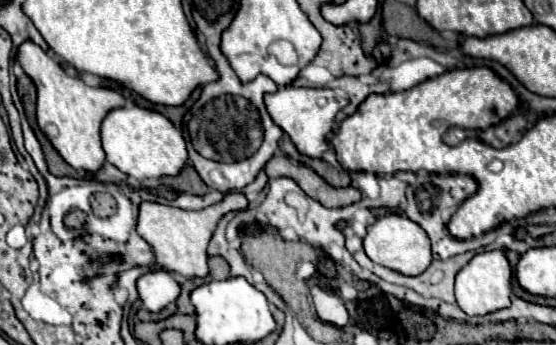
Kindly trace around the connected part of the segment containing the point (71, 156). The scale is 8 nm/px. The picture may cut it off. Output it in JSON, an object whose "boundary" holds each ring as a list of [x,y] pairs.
{"boundary":[[[33,41],[21,43],[17,51],[17,59],[37,89],[39,129],[47,135],[47,139],[53,143],[59,155],[73,169],[81,169],[89,173],[99,171],[105,163],[105,151],[101,147],[101,137],[99,137],[101,121],[109,111],[125,105],[123,95],[105,87],[89,87],[79,77],[67,75],[61,69],[61,65]]]}

